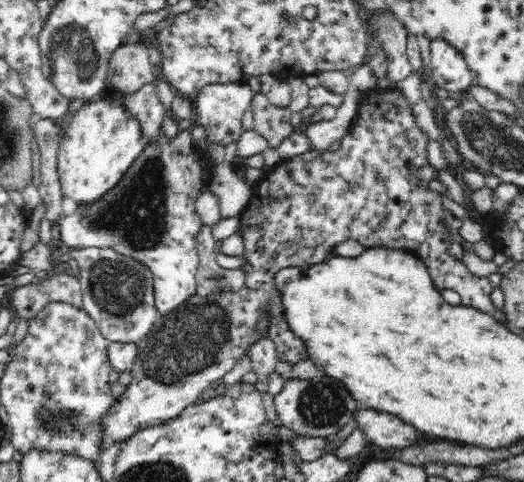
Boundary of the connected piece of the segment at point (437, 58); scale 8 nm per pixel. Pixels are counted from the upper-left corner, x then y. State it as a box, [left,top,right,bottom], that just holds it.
[430,37,472,93]

